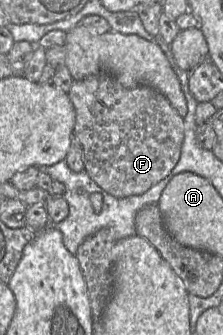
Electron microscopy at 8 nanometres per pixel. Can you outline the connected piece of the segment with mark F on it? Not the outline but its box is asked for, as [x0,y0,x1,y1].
[69,73,184,195]

